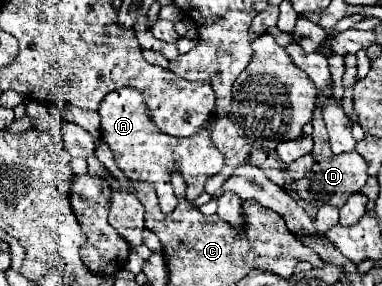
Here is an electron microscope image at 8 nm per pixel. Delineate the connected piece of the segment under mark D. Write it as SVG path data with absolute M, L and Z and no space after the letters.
M324 88L324 90L318 90L318 98L316 98L316 108L314 108L314 116L312 116L312 126L314 126L314 132L312 132L312 138L314 138L314 148L318 148L315 152L312 152L314 164L312 172L298 180L298 196L310 204L314 204L314 208L322 208L324 204L330 204L330 206L336 206L336 208L342 208L346 204L346 200L358 192L362 188L362 184L366 184L366 160L352 152L348 156L338 156L330 150L330 144L328 144L328 132L326 132L326 126L324 126L324 120L322 120L322 108L328 104L328 100L332 98L332 88Z

